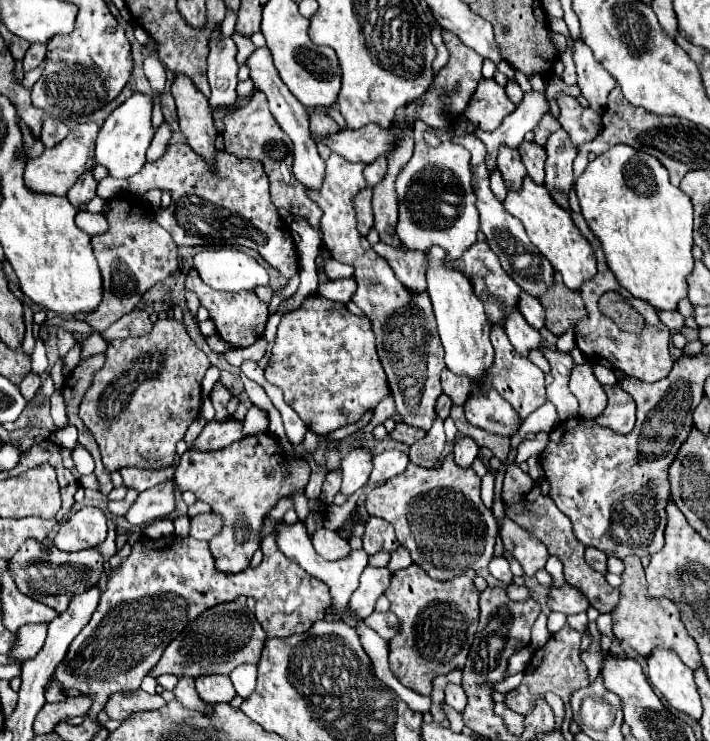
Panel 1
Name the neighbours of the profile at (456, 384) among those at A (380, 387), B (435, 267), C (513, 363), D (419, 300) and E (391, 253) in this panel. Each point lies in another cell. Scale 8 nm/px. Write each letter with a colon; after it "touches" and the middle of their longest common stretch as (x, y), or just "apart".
A: apart
B: touches (461, 374)
C: apart
D: touches (440, 379)
E: apart

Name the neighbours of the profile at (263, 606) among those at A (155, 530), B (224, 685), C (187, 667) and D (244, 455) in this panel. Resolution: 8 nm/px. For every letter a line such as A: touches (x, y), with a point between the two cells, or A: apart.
A: touches (151, 537)
B: apart
C: touches (186, 626)
D: touches (218, 568)

